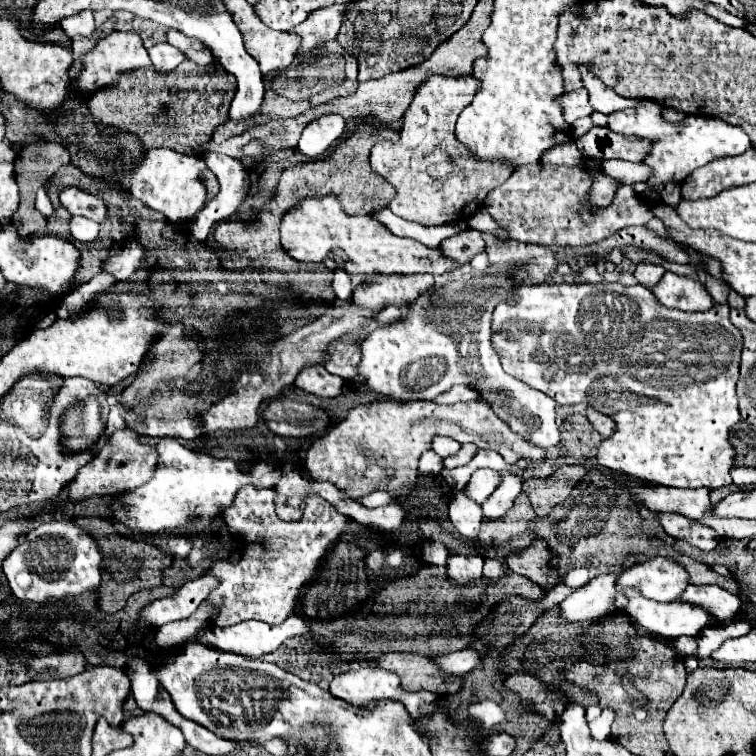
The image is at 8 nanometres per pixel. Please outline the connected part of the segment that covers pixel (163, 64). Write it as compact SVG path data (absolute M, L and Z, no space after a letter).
M156 43L148 49L148 53L158 73L166 73L168 69L178 67L186 59L184 53L180 49L174 49L170 43Z

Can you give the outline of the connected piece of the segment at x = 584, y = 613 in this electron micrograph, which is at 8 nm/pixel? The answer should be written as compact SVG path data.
M618 573L594 577L582 589L576 589L566 601L562 601L560 617L566 621L586 621L612 613L616 609L616 581Z

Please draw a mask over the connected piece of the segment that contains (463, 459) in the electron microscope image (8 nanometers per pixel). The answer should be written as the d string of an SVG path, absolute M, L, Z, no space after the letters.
M473 443L463 444L460 450L454 455L446 458L443 461L445 469L454 469L456 467L464 466L470 462L478 451L478 447Z

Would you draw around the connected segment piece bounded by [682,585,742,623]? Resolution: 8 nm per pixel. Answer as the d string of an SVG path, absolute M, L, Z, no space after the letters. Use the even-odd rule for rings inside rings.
M690 585L682 595L682 599L696 605L706 605L706 609L710 609L722 623L732 623L740 619L742 601L736 595L720 589L718 585L708 587Z

